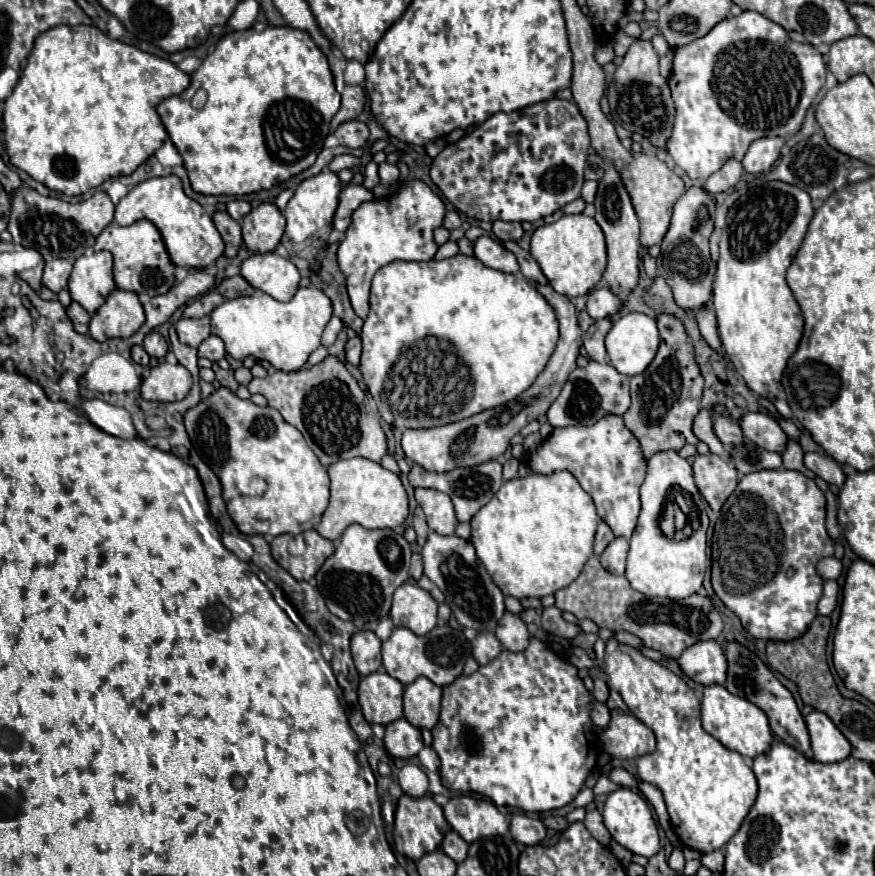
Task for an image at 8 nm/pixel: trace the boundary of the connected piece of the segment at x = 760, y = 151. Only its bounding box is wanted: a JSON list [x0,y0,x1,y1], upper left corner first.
[742,136,784,174]

